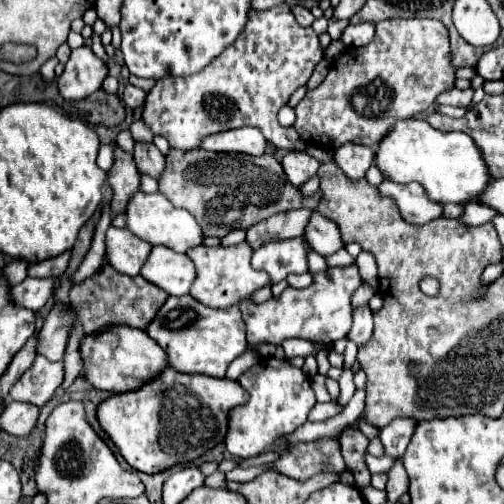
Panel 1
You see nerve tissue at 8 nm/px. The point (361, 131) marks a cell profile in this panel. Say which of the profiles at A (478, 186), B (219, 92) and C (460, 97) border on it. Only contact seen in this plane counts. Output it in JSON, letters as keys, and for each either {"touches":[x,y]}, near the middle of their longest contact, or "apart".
{"A":{"touches":[393,128]},"B":{"touches":[299,135]},"C":{"touches":[443,92]}}

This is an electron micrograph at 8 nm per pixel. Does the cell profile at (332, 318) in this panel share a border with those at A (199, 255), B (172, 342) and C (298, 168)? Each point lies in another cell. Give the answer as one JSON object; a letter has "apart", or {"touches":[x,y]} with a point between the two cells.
{"A":{"touches":[242,298]},"B":{"touches":[243,322]},"C":"apart"}

